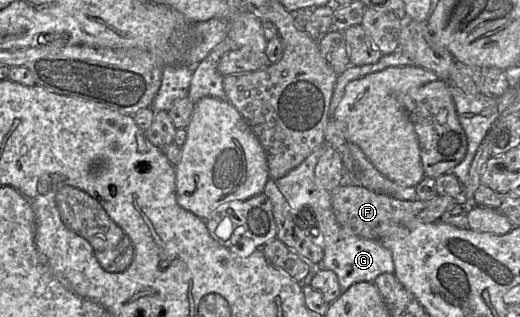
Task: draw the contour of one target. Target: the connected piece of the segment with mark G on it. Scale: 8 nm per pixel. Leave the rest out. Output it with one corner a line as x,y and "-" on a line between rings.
327,142
319,145
299,166
292,169
285,176
276,181
277,186
285,197
290,211
294,216
301,216
298,224
314,235
321,233
323,236
324,258
321,262
321,268
332,270
338,276
342,293
346,292
353,284
359,282
373,282
383,273
394,273
394,261
390,249
382,245
379,241
361,238
349,229
343,227
337,220
332,207
332,192
325,190
315,181
315,167
325,151

